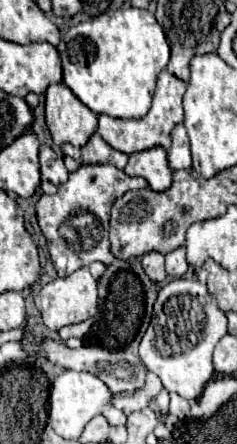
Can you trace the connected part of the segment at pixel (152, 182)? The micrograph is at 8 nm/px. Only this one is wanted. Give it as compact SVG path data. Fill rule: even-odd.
M162 147L132 153L128 165L124 167L124 173L144 177L152 191L166 191L172 185L172 169L168 167L166 149Z

